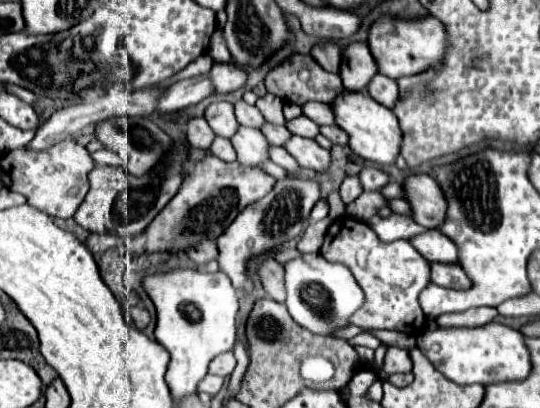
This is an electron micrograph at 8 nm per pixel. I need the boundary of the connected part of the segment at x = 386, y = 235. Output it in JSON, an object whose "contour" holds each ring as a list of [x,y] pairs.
{"contour":[[[392,213],[390,217],[378,217],[378,219],[370,219],[368,225],[374,229],[374,233],[384,241],[384,243],[392,243],[398,239],[410,239],[418,233],[424,233],[426,227],[414,223],[410,217],[406,215],[396,215]]]}

